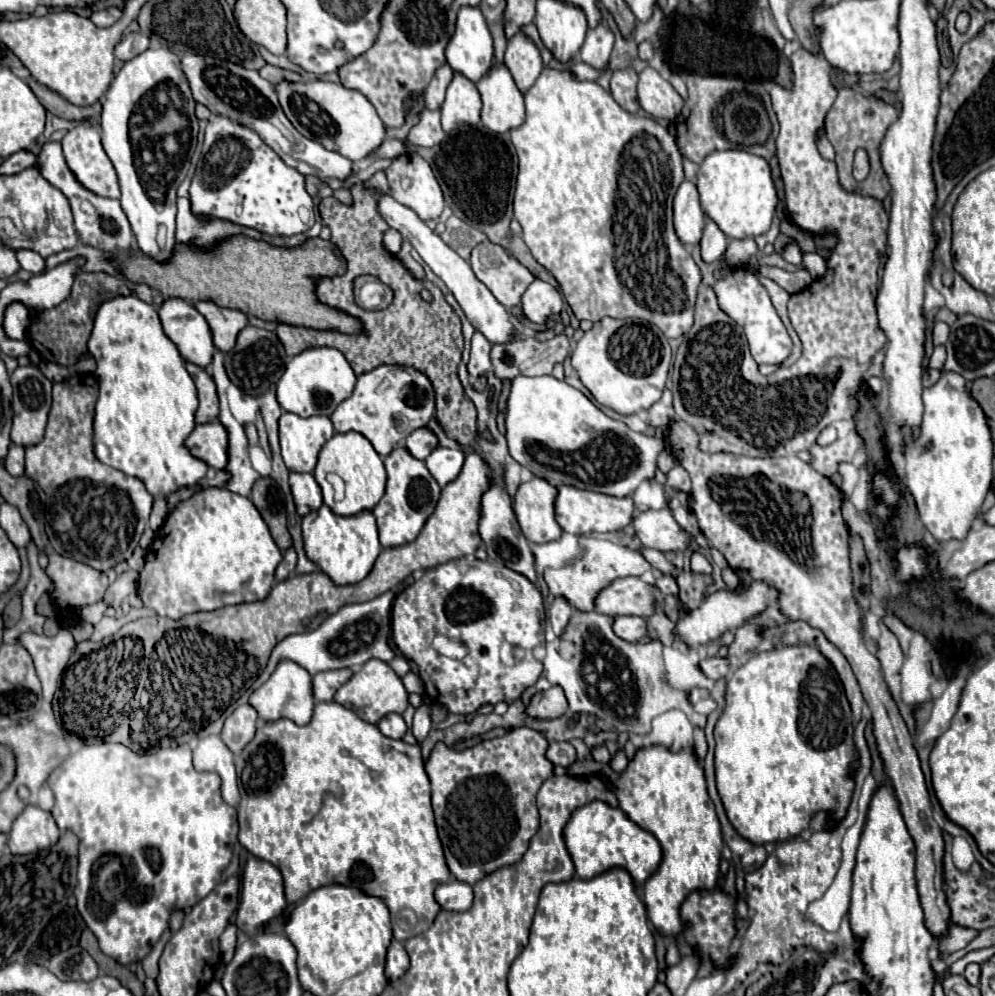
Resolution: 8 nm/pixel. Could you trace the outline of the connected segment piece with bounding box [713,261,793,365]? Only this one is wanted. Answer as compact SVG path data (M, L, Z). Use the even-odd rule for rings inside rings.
M723 261L719 263L719 269L725 271L725 275L717 279L713 285L719 309L723 309L723 313L727 313L737 325L743 325L753 359L765 365L785 363L785 359L789 359L789 355L793 353L793 341L781 317L777 315L765 285L747 267L731 267L729 263Z

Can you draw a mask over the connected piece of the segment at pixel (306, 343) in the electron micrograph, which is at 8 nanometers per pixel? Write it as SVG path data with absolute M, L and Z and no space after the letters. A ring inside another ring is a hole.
M377 171L371 179L355 183L353 185L353 205L343 205L335 197L327 197L319 205L319 213L323 217L323 223L331 229L331 241L339 247L341 255L347 259L347 273L343 277L333 279L321 279L317 283L317 295L323 301L333 301L333 307L347 311L349 315L355 315L363 321L365 333L361 335L343 335L337 331L315 331L305 327L293 327L293 325L277 325L277 337L283 343L287 355L299 355L301 351L309 347L335 347L339 349L345 359L351 363L353 371L357 375L367 373L383 363L393 365L407 365L415 367L417 371L425 373L437 393L437 419L443 425L445 433L459 441L461 445L473 443L477 437L477 413L473 403L463 395L461 383L457 379L457 365L461 361L463 353L463 335L461 335L461 321L455 315L455 311L445 301L443 293L437 285L429 281L417 281L403 263L383 249L383 233L389 229L387 221L379 213L379 193L377 191L389 191L385 171ZM359 275L373 275L381 283L393 289L393 303L387 309L381 311L365 311L355 303L353 297L353 281ZM427 287L433 295L433 301L427 303L421 299L419 291Z

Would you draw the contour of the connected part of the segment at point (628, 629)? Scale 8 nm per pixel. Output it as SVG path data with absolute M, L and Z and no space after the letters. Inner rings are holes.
M617 617L613 623L613 629L625 641L641 641L645 637L645 619L641 619L641 617Z

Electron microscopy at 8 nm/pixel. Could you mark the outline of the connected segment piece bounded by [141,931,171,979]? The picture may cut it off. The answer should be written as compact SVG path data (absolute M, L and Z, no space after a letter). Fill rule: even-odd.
M165 931L163 933L163 937L155 943L155 947L151 949L151 953L141 961L141 965L143 965L143 971L145 971L145 975L147 977L151 977L151 979L155 979L157 977L157 961L159 961L159 957L161 957L161 951L163 951L163 947L165 947L165 943L169 941L169 937L171 937L171 931Z

